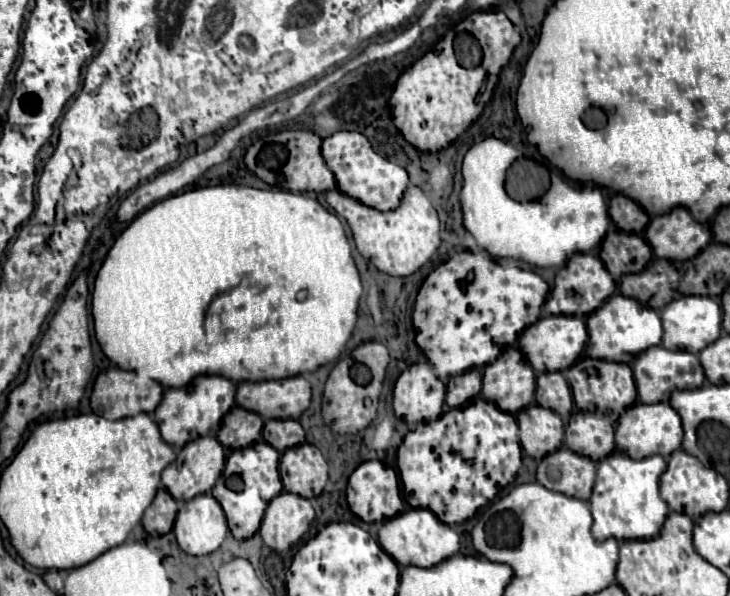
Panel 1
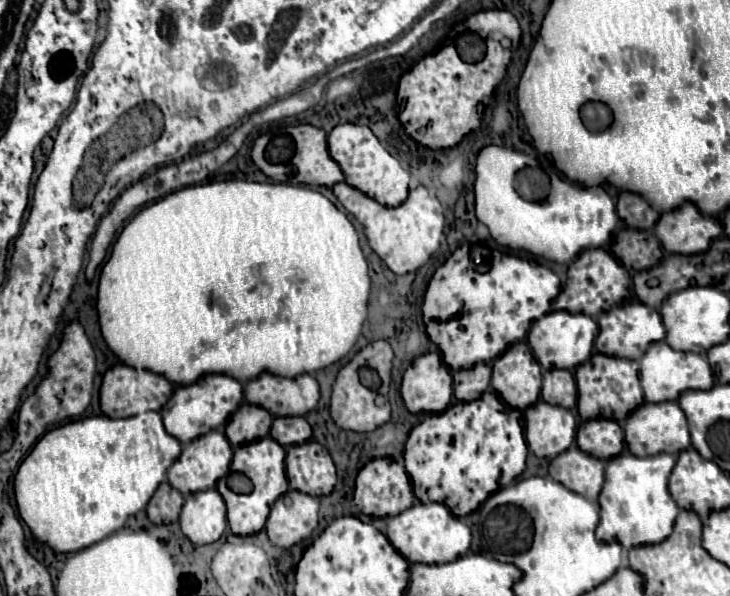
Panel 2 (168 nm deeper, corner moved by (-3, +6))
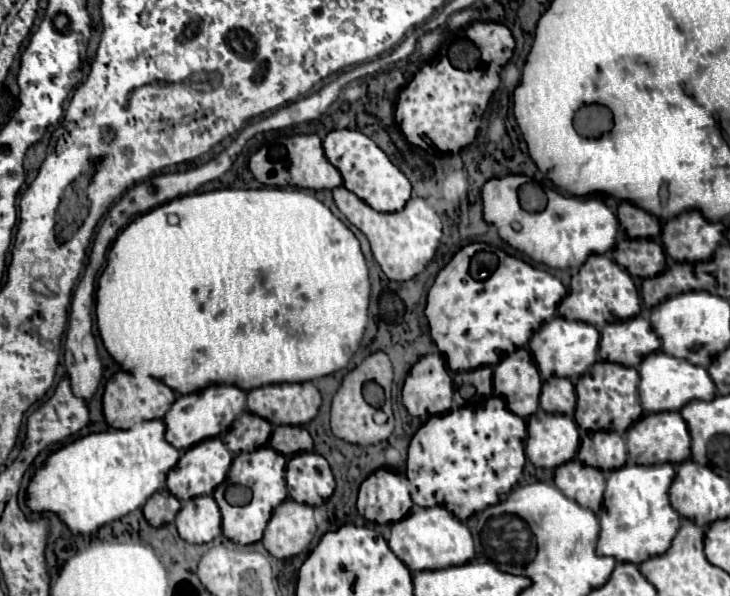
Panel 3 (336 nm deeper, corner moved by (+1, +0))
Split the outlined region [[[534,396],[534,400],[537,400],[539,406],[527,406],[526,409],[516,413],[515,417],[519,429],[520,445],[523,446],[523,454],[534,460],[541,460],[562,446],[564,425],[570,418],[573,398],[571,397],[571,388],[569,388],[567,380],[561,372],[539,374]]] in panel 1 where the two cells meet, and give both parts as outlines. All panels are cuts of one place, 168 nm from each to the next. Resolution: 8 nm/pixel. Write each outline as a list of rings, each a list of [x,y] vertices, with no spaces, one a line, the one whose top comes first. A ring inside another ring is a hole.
[[[561,372],[539,374],[534,396],[534,400],[537,400],[539,406],[553,410],[562,421],[568,421],[573,408],[573,398],[571,388]]]
[[[527,406],[515,415],[523,454],[541,460],[563,444],[564,425],[559,415],[542,406]]]

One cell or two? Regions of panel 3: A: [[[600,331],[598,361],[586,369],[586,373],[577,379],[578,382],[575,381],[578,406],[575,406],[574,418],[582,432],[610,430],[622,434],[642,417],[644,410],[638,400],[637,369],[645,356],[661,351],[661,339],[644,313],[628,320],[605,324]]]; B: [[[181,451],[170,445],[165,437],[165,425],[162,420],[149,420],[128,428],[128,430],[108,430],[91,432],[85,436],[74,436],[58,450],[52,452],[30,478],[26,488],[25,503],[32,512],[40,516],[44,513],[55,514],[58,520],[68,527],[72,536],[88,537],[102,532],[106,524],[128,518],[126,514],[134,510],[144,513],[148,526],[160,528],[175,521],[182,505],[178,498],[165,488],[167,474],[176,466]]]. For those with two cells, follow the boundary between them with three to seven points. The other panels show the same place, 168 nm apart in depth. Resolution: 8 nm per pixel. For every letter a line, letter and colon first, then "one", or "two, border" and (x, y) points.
A: two, border (598, 360), (612, 361), (637, 368)
B: two, border (164, 488), (158, 489), (145, 502), (141, 510)

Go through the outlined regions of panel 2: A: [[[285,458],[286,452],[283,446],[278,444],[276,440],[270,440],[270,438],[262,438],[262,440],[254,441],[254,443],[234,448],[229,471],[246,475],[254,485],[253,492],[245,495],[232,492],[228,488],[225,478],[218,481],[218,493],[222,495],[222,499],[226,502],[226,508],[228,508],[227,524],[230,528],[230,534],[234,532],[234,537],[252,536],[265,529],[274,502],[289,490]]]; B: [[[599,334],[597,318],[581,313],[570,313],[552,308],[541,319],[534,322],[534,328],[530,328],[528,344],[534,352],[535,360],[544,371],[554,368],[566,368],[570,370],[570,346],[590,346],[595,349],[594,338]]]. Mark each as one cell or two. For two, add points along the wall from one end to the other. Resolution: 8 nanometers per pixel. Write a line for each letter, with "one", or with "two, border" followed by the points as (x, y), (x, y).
A: one
B: one

